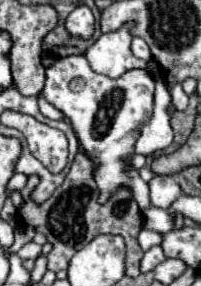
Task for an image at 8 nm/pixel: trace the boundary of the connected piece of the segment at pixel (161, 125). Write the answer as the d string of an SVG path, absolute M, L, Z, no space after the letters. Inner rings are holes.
M156 90L154 94L154 116L152 120L142 128L140 136L136 138L134 152L148 156L156 154L160 150L166 150L172 144L172 128L170 128L170 108L172 98L166 90Z

